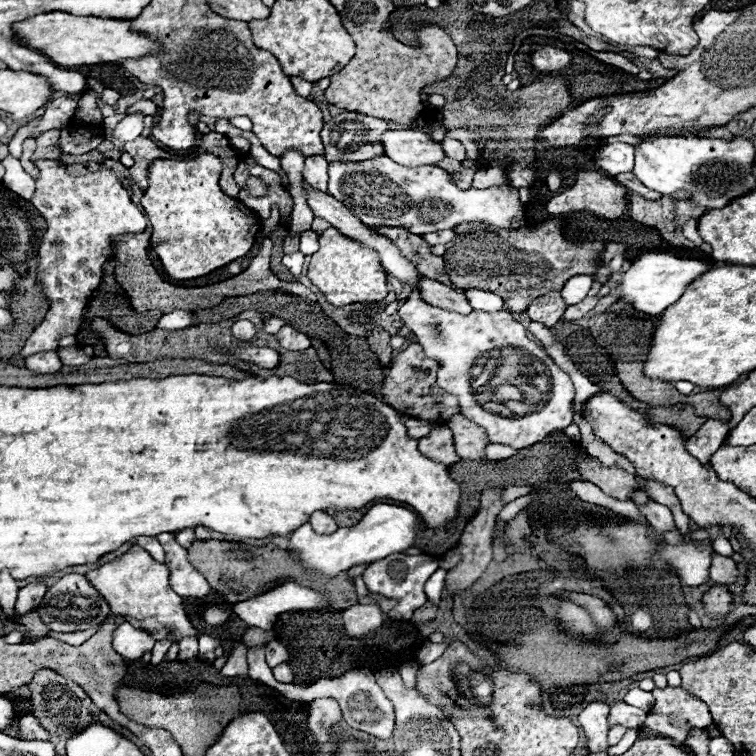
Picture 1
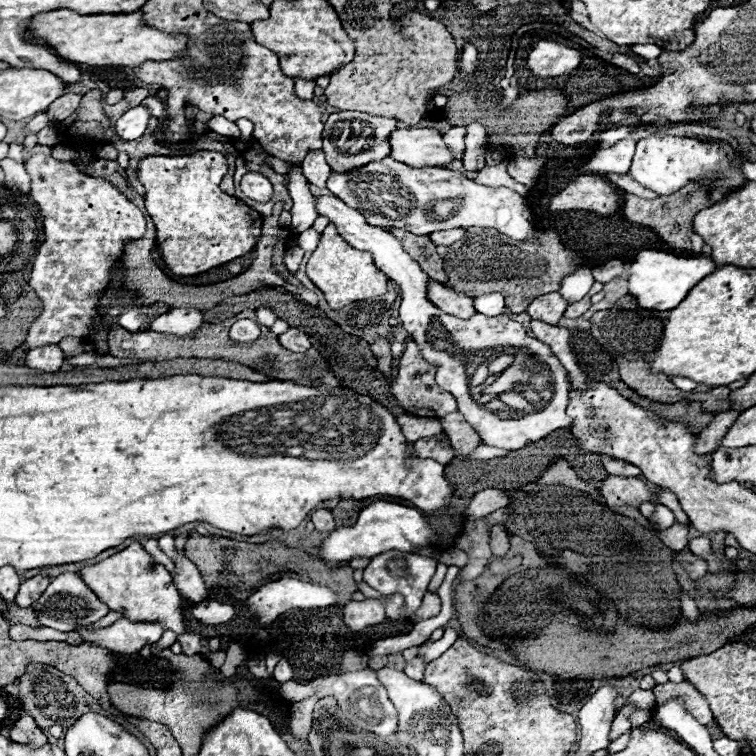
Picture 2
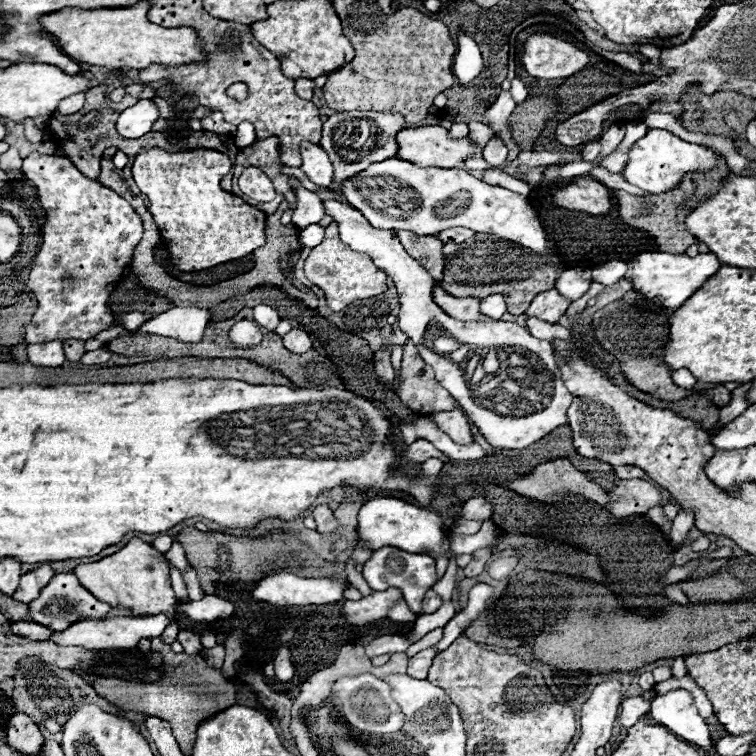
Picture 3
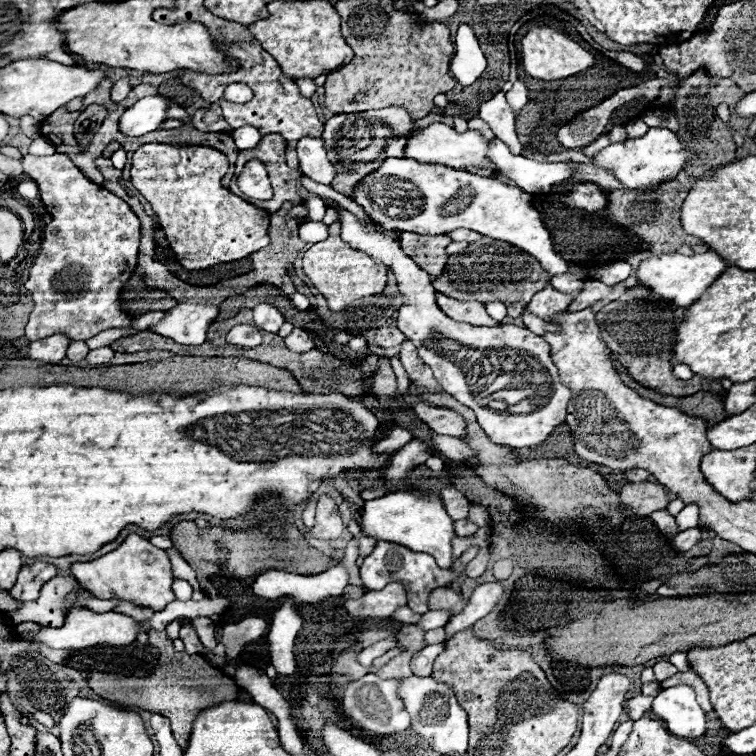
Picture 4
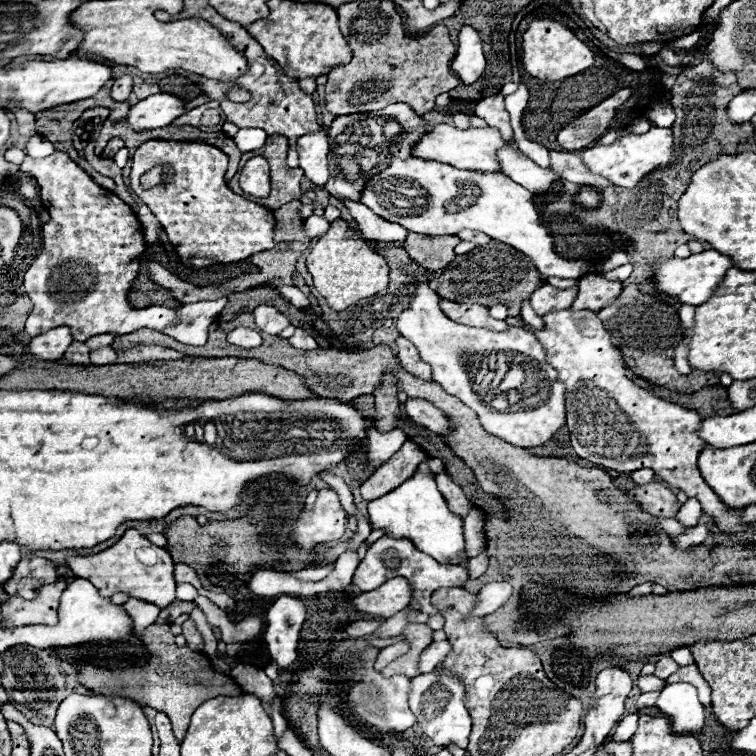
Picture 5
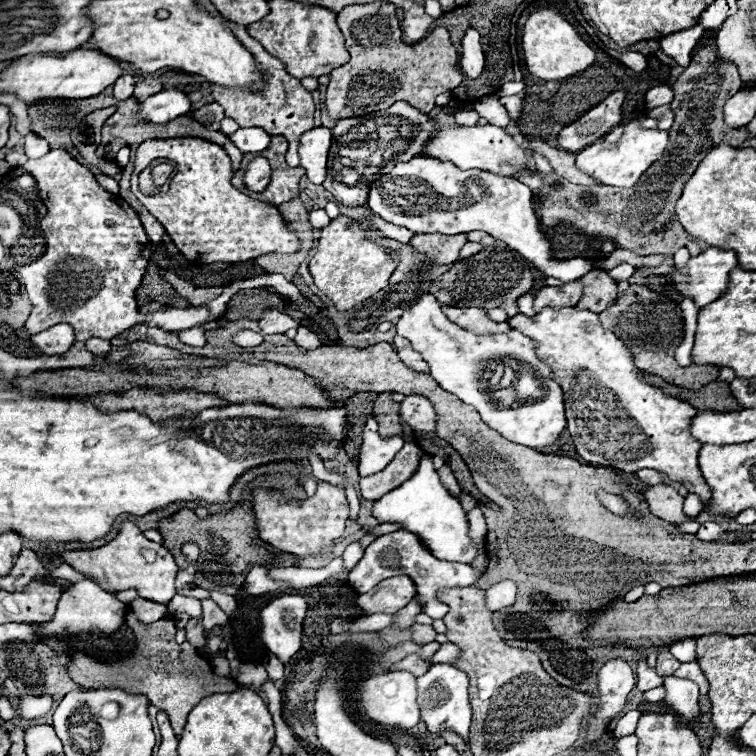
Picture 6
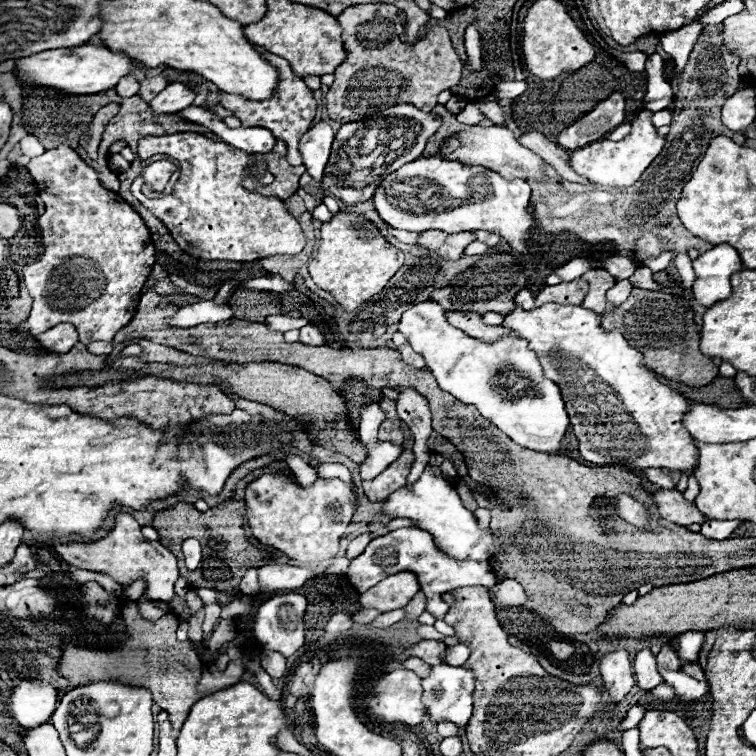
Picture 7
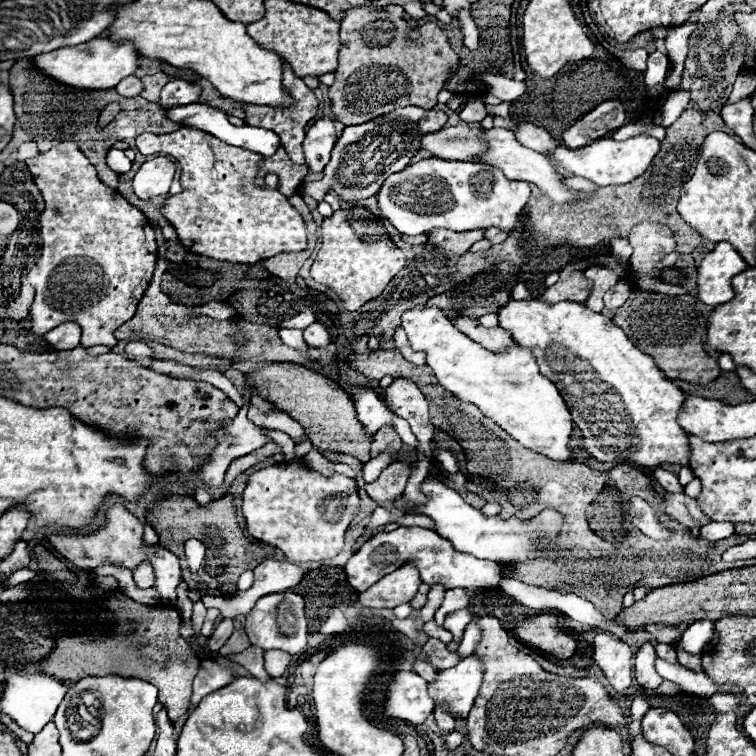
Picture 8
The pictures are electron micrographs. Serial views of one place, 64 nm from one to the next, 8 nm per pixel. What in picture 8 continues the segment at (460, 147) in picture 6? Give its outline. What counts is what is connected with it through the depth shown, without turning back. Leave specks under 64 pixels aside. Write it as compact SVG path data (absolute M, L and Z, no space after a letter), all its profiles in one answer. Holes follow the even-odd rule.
M490 128L490 130L482 132L482 140L488 144L488 148L474 162L484 162L484 164L490 164L494 168L500 168L504 172L504 176L508 176L508 180L524 180L524 182L536 184L556 204L566 204L566 202L572 202L576 198L570 190L566 190L564 178L556 172L556 168L550 164L550 160L544 154L534 152L534 150L524 148L522 144L518 144L518 140L516 140L512 130Z

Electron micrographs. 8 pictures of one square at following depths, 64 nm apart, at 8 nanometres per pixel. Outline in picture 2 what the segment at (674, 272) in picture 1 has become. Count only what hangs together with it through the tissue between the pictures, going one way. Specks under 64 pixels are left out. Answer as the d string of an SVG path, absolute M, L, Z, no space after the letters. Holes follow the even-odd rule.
M642 250L636 260L630 266L628 272L628 294L632 294L640 308L646 310L672 310L676 308L684 296L690 292L694 284L698 284L704 276L712 274L716 270L716 264L712 258L698 256L698 258L682 258L668 252L656 252L656 250Z

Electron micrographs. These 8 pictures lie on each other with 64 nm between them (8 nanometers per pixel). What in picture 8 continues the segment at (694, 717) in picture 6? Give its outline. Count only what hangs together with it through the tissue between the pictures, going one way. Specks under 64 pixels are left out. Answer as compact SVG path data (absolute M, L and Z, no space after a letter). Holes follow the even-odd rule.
M656 660L656 670L664 680L670 680L674 684L678 684L680 692L684 694L692 694L692 696L712 696L718 686L704 674L704 672L694 672L688 670L680 664L668 664L664 660Z

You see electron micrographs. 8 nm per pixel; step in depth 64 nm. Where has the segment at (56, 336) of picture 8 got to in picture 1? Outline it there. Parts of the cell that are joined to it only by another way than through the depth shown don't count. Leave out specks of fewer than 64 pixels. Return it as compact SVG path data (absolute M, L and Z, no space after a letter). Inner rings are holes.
M38 352L26 358L26 368L40 374L52 374L62 368L62 362L58 360L56 352Z

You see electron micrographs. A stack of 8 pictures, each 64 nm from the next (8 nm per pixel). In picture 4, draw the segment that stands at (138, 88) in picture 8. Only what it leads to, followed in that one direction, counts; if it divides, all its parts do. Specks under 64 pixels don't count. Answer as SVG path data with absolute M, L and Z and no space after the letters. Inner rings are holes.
M122 78L122 80L118 80L118 82L114 84L110 98L112 98L114 102L122 102L122 100L128 96L130 90L132 90L132 88L130 88L130 84L128 84L128 78Z

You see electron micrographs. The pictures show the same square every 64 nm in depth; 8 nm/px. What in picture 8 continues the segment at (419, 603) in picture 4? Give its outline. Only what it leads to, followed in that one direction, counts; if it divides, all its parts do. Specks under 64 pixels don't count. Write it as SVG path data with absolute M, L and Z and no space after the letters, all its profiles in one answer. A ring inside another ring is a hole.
M410 526L410 528L396 528L392 532L378 532L372 536L372 540L368 540L360 552L352 554L352 558L348 560L344 572L348 576L350 586L354 586L358 592L368 590L372 584L376 584L376 580L384 578L388 572L394 572L396 568L400 568L400 564L406 562L414 562L422 582L432 586L444 586L446 590L454 590L454 588L470 588L470 586L480 586L480 588L494 588L498 586L502 572L500 572L500 564L492 562L492 560L478 560L470 554L460 554L456 552L450 542L442 540L436 532L426 530L426 528L418 528L418 526Z

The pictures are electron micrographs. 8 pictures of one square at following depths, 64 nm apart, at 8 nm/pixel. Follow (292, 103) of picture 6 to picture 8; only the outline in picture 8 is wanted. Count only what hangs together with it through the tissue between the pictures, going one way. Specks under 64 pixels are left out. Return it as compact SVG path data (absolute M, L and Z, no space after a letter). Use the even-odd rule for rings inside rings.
M282 62L282 68L284 68L284 90L288 92L288 96L292 96L294 104L292 108L256 108L252 104L240 104L246 112L246 124L248 126L260 126L260 128L266 128L266 130L272 130L278 134L284 150L288 152L290 160L294 164L304 164L304 152L302 152L302 140L304 140L304 134L306 134L306 124L316 116L316 110L318 110L318 100L314 96L314 92L302 82L302 78L294 76L292 68L288 62Z

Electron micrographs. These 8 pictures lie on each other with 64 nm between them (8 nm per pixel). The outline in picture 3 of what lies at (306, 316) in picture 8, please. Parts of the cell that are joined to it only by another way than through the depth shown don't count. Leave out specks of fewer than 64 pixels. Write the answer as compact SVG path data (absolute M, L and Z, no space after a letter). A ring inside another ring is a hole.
M258 304L254 308L254 322L260 326L260 328L266 328L266 330L274 330L280 322L280 316L274 308L266 306L266 304Z

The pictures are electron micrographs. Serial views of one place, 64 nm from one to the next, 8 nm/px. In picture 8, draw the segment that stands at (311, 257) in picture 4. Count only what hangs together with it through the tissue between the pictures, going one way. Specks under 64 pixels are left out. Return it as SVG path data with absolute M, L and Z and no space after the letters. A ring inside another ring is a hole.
M366 208L336 210L320 226L322 246L310 268L310 276L328 286L344 302L344 308L356 312L368 300L380 296L388 282L402 270L404 254L388 238L386 228Z

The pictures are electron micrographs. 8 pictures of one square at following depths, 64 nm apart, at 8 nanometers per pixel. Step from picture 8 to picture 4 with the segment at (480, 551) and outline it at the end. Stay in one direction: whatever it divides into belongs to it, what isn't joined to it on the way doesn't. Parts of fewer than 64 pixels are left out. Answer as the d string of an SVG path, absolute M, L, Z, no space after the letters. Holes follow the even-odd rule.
M402 488L398 492L386 494L382 498L366 500L362 508L362 526L364 534L384 542L406 544L414 552L426 552L436 558L440 568L452 566L452 538L454 538L454 520L446 514L444 506L432 492Z

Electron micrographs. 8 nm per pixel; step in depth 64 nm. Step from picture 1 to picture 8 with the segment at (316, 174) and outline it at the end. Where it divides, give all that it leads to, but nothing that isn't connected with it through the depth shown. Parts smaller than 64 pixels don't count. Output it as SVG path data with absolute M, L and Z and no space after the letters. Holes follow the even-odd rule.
M320 118L320 120L316 120L316 124L310 126L310 130L304 136L302 148L304 148L306 166L312 172L324 170L324 166L330 160L330 152L332 152L332 146L336 140L338 140L338 136L336 136L332 118Z

